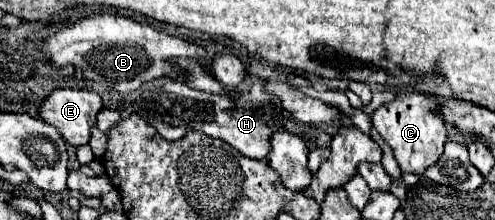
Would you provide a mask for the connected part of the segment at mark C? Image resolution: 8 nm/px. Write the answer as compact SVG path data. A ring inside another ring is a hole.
M403 94L393 98L387 104L381 104L371 120L375 130L381 134L381 138L393 148L395 160L399 162L399 168L403 172L413 172L413 174L423 174L429 166L433 166L441 152L443 152L443 144L447 142L447 128L445 128L445 120L441 118L441 114L437 114L437 102L427 96L427 94Z

